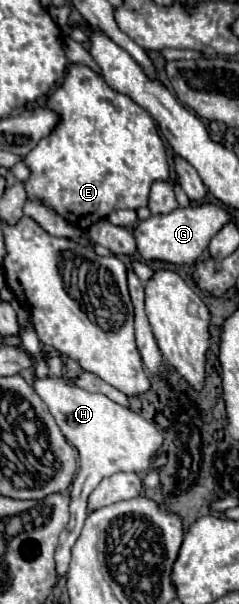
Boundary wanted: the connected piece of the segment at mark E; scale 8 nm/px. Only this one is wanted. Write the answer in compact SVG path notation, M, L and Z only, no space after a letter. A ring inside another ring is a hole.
M70 65L62 85L50 95L46 105L60 113L60 123L50 137L44 137L24 157L24 163L30 169L30 177L24 181L24 187L28 199L38 199L70 225L86 231L116 209L148 207L148 187L152 187L154 181L170 181L166 147L152 115L126 95L112 91L90 67Z

